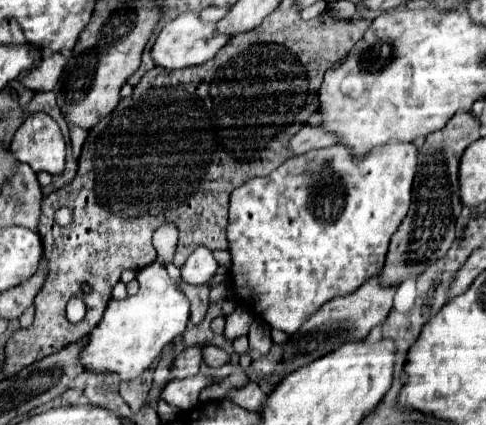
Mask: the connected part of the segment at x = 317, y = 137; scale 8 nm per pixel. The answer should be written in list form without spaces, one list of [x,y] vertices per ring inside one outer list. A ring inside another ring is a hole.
[[[303,125],[303,129],[289,141],[289,149],[295,153],[295,155],[301,155],[301,153],[307,153],[309,149],[317,149],[317,147],[329,147],[329,145],[335,145],[339,139],[335,133],[329,133],[325,131],[321,125]]]

